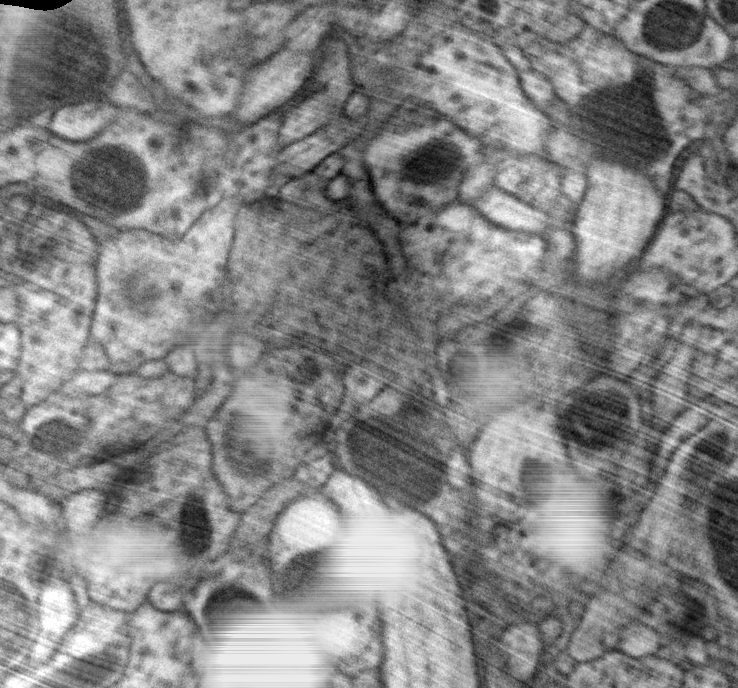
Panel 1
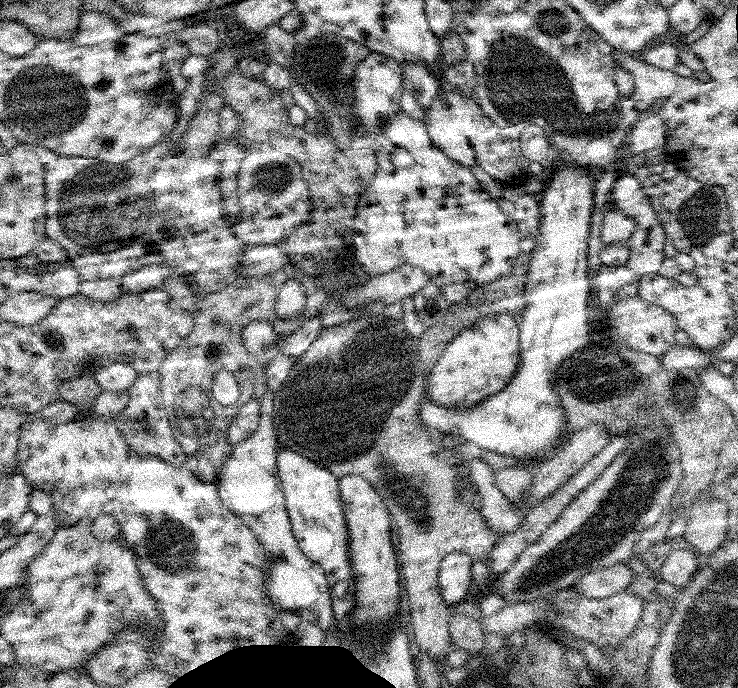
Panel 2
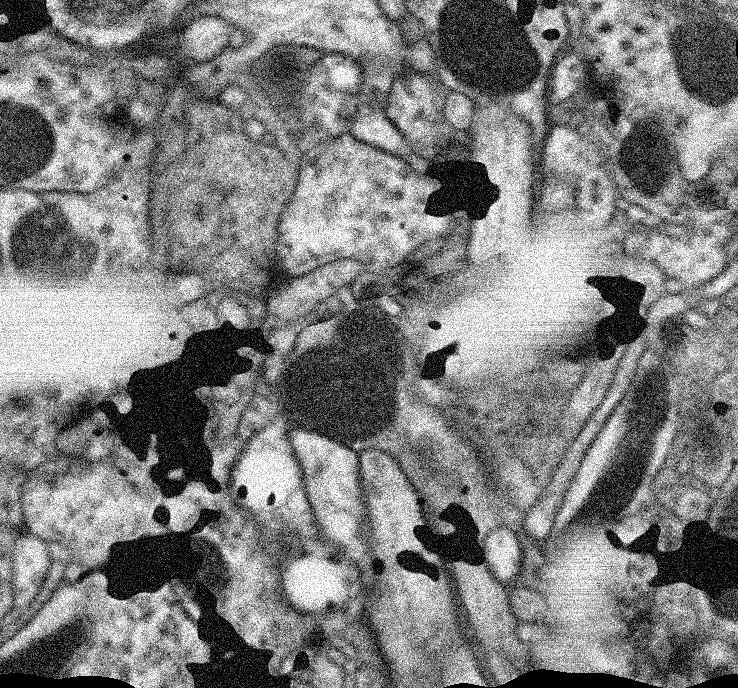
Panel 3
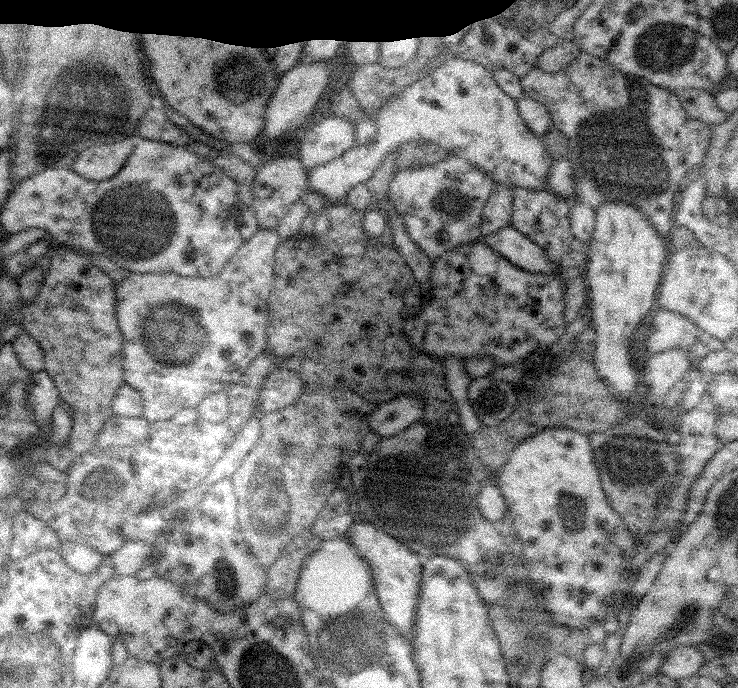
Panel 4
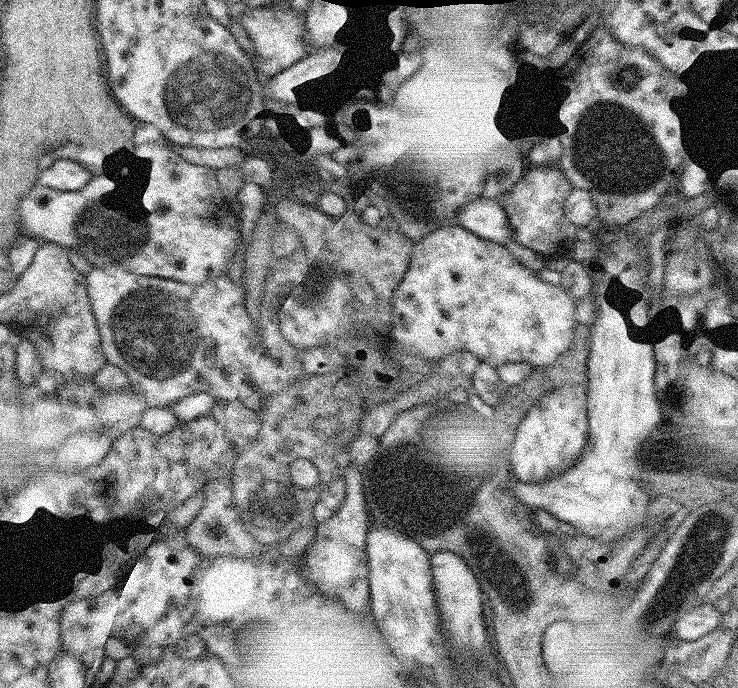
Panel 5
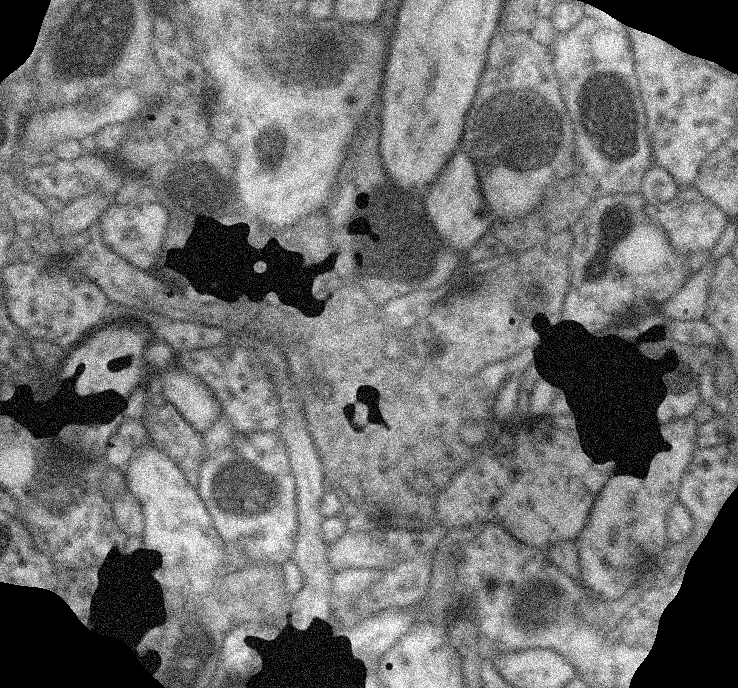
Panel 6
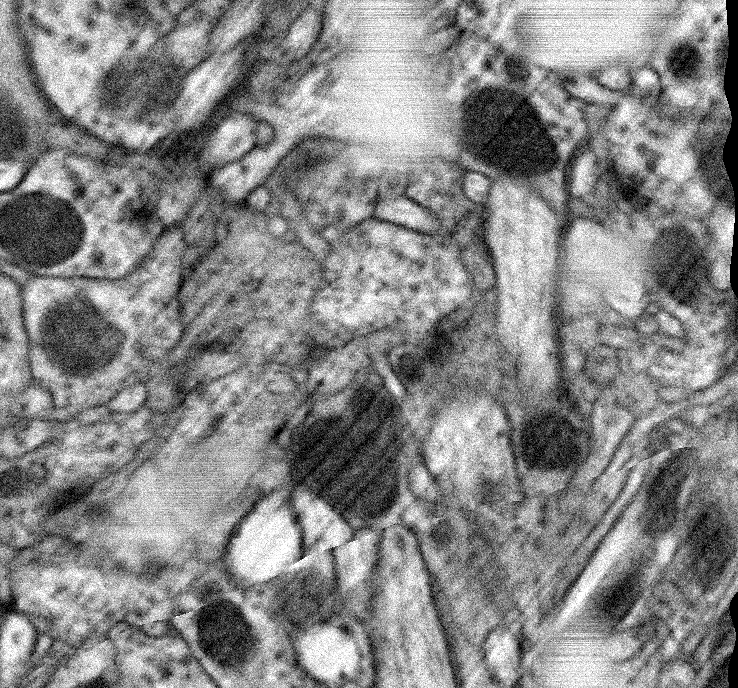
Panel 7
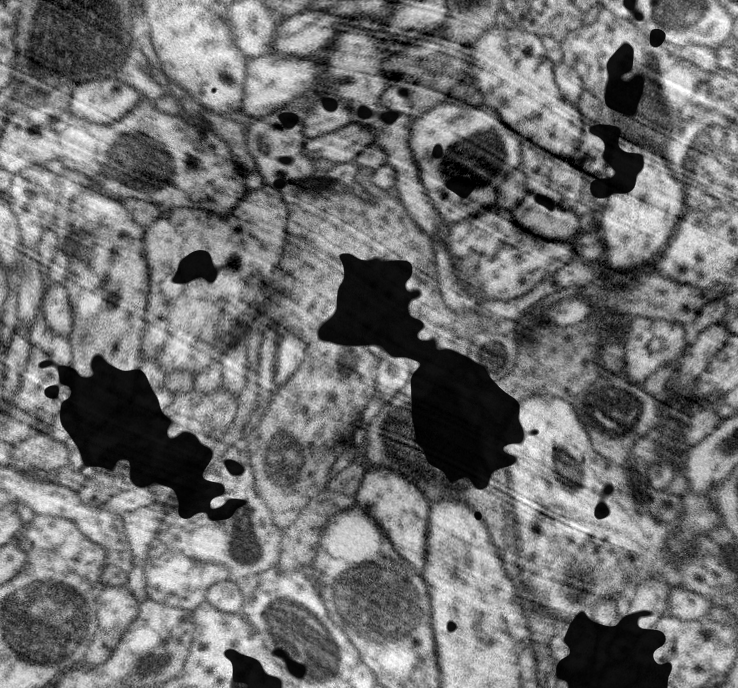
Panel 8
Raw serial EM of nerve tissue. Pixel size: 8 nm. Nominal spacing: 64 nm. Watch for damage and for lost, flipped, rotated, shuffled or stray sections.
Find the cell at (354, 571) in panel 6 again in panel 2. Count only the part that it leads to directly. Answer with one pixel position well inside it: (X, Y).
(258, 14)

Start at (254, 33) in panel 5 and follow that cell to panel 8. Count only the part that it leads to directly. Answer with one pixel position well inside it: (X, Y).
(251, 20)

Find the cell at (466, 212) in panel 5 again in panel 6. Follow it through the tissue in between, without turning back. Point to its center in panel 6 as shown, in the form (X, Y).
(200, 406)

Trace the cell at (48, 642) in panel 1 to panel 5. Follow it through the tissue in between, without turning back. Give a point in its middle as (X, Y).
(70, 678)

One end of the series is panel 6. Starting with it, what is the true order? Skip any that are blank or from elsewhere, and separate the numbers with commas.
6, 8, 1, 4, 7, 3, 2, 5

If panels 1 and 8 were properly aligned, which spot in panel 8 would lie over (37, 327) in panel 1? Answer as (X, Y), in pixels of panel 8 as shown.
(88, 338)

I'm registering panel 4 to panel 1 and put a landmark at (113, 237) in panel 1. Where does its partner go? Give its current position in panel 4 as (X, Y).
(136, 281)

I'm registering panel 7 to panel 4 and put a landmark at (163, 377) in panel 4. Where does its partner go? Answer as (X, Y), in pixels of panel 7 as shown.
(73, 379)

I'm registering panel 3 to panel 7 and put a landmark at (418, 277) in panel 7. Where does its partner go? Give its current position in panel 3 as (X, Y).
(395, 208)

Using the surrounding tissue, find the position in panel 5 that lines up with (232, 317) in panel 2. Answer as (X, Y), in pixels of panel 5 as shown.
(295, 413)

